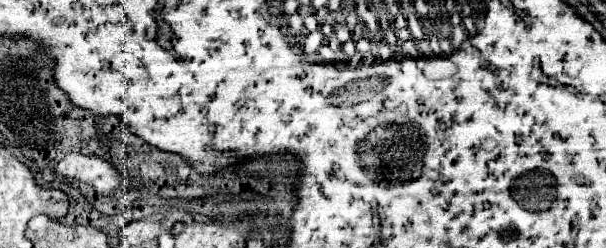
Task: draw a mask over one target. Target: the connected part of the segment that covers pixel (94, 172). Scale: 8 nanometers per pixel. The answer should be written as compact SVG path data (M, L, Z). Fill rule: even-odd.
M81 153L67 155L63 161L57 163L55 175L87 183L99 195L107 195L107 193L119 189L119 185L121 185L121 175L117 173L117 169L113 165L109 165L107 161L101 161L95 155L91 155L91 157L81 155Z

